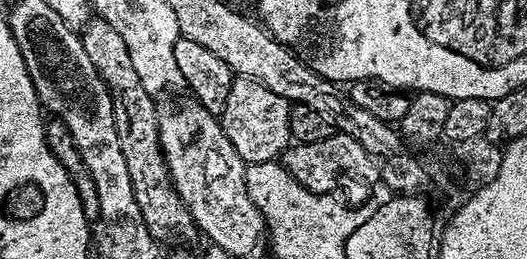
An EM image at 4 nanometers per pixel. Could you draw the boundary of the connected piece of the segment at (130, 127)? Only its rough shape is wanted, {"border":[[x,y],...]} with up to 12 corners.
{"border":[[121,34],[81,39],[111,92],[133,198],[154,240],[187,242],[195,219],[159,145],[161,112]]}

